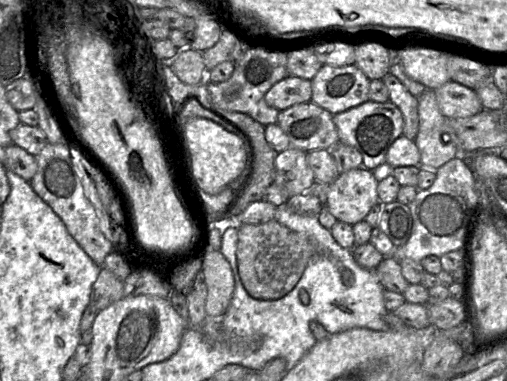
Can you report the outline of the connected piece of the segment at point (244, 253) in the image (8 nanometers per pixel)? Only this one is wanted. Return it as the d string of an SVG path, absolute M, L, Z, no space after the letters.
M275 219L258 225L239 225L236 257L244 288L255 299L282 298L299 282L313 257L313 249L314 240L310 236L293 231Z

